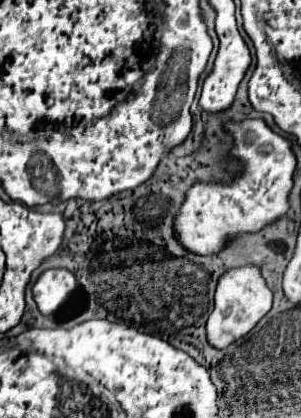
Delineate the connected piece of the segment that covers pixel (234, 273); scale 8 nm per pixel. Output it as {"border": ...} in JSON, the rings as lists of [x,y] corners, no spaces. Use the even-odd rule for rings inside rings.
{"border":[[[247,264],[241,268],[227,270],[219,278],[215,292],[215,310],[211,312],[205,326],[209,346],[213,346],[215,350],[223,350],[229,344],[245,338],[259,324],[259,320],[271,310],[271,304],[273,304],[273,292],[267,288],[257,266]]]}

